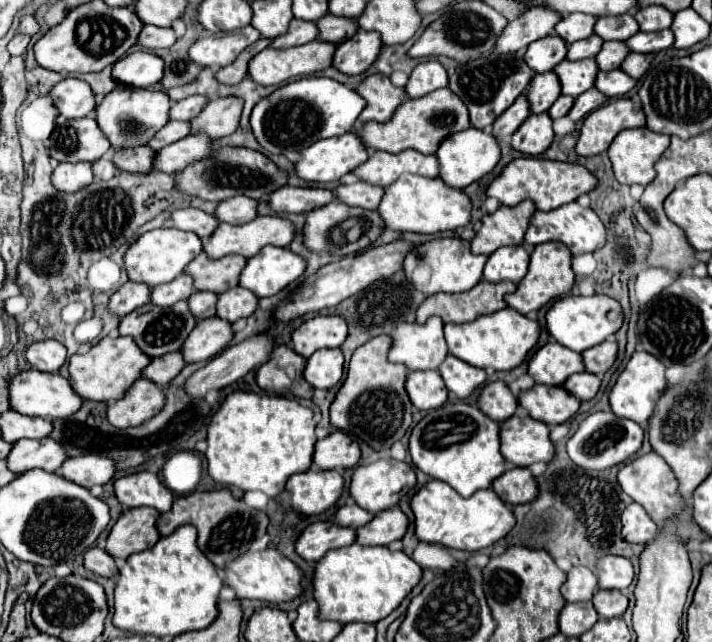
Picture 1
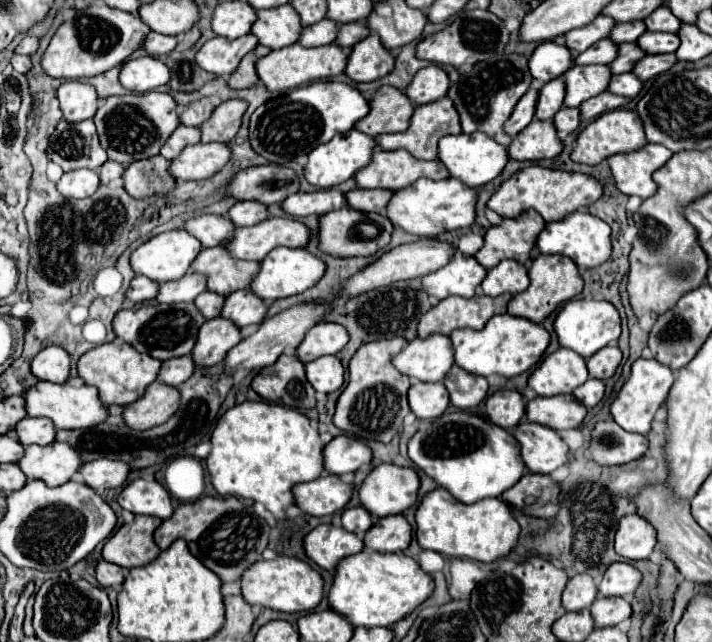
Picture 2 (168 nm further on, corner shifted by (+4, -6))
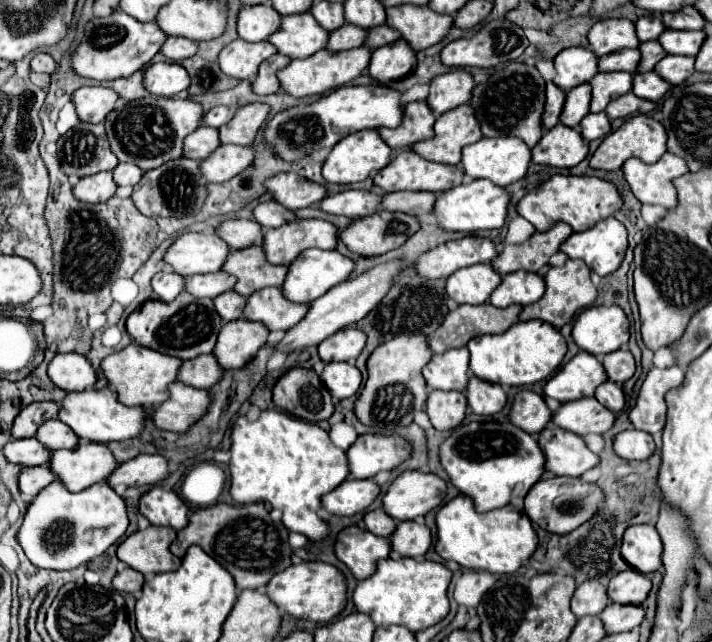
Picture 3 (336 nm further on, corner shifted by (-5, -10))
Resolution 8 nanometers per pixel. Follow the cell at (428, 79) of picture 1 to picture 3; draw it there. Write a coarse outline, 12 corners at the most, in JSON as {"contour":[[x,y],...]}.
{"contour":[[465,70],[431,82],[427,104],[441,116],[471,100],[475,80]]}

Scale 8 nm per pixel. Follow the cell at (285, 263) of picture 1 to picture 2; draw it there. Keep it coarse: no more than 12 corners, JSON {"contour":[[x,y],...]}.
{"contour":[[274,248],[250,282],[264,302],[312,288],[324,262]]}

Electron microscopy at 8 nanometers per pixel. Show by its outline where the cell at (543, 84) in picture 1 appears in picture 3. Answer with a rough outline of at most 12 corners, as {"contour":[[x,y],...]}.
{"contour":[[591,86],[567,92],[561,124],[579,128],[589,114]]}

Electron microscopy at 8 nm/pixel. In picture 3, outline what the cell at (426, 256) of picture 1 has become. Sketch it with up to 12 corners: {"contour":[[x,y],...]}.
{"contour":[[491,264],[453,272],[447,294],[457,304],[485,304],[501,280]]}

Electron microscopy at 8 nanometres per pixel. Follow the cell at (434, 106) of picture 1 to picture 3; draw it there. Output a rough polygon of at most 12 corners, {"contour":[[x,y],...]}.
{"contour":[[471,106],[441,114],[435,138],[413,150],[429,162],[459,164],[483,132]]}

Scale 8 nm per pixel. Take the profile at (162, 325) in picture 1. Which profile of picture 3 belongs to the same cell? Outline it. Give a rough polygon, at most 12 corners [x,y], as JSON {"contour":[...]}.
{"contour":[[181,292],[127,318],[131,338],[191,360],[211,354],[221,316]]}

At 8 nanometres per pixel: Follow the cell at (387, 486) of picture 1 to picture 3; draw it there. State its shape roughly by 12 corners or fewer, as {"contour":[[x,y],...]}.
{"contour":[[407,470],[383,506],[399,522],[417,520],[447,496],[445,480]]}

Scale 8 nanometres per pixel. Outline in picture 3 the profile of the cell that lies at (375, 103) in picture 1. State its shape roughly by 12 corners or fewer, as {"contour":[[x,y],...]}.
{"contour":[[411,102],[403,124],[379,128],[393,150],[407,150],[435,136],[427,102]]}

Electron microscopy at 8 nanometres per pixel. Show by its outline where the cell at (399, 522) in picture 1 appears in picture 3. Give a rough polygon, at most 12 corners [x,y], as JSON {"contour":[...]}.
{"contour":[[399,522],[391,546],[401,556],[419,558],[431,546],[431,530]]}

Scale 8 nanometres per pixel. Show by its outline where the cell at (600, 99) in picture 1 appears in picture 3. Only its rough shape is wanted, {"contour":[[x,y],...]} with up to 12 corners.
{"contour":[[633,92],[613,100],[607,116],[627,118],[649,114],[657,104]]}

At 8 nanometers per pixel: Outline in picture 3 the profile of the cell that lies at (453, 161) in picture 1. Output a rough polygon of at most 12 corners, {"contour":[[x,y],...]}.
{"contour":[[515,138],[463,148],[471,178],[509,186],[527,174],[531,148]]}

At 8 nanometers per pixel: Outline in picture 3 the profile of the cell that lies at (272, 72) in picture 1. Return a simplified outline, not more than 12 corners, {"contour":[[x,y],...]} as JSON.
{"contour":[[367,46],[321,50],[279,70],[295,98],[321,96],[361,76]]}

